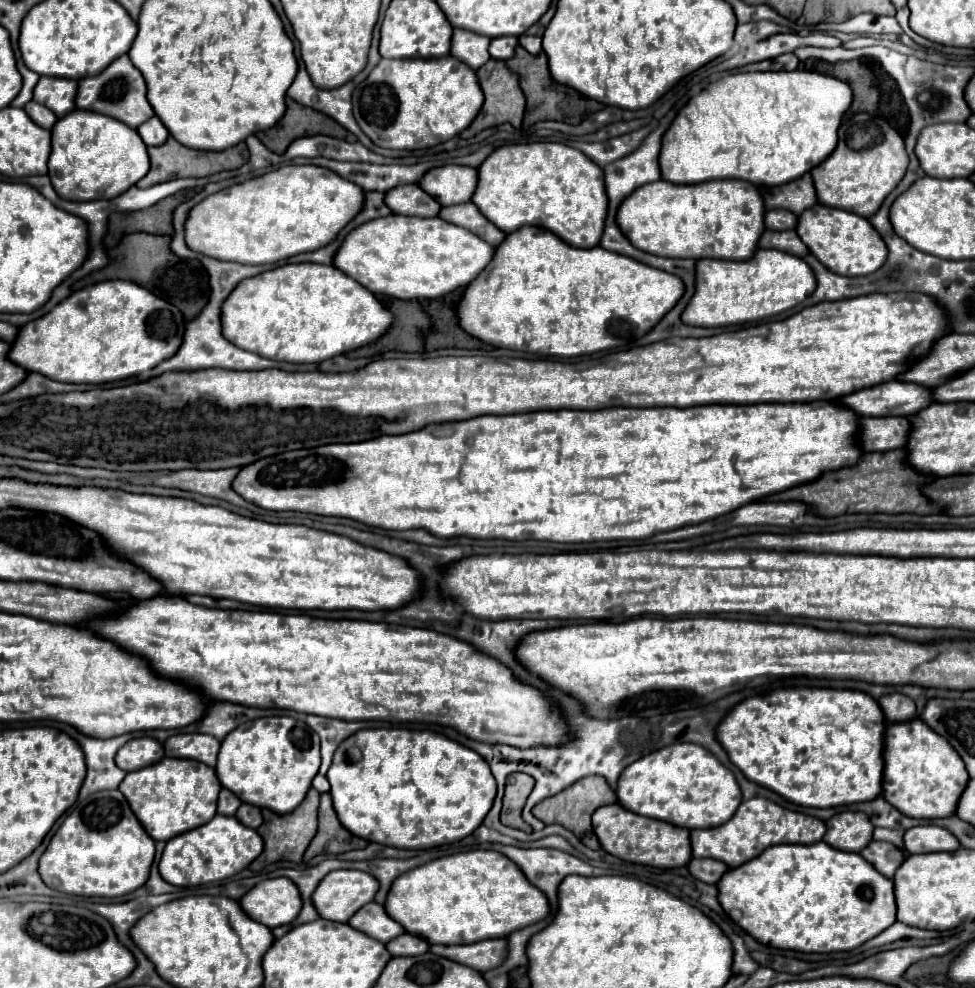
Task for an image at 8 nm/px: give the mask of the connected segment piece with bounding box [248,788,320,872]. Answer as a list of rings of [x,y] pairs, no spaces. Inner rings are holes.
[[[310,788],[304,802],[290,814],[286,816],[278,816],[270,810],[262,810],[262,816],[264,816],[264,824],[258,828],[258,834],[262,836],[264,840],[264,850],[262,854],[248,866],[252,872],[260,872],[266,864],[272,864],[272,862],[278,862],[278,860],[290,860],[290,862],[300,862],[302,860],[302,854],[304,850],[308,848],[310,840],[314,838],[316,834],[316,814],[318,814],[318,802],[320,802],[320,792]]]

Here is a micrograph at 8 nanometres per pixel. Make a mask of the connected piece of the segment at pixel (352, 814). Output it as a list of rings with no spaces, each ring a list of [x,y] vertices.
[[[358,730],[334,752],[328,780],[332,784],[330,794],[334,800],[334,810],[348,832],[370,842],[408,850],[442,846],[466,838],[482,824],[496,798],[496,780],[488,762],[474,750],[430,730]]]

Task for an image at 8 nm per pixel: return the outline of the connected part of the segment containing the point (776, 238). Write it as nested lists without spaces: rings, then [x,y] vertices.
[[[766,230],[760,238],[760,248],[776,248],[776,250],[794,254],[798,258],[804,258],[808,254],[806,244],[798,238],[796,230],[784,230],[784,232]]]

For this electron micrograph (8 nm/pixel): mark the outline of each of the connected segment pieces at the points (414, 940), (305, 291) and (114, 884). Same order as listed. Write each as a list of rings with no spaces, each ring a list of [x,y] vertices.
[[[402,934],[394,940],[390,940],[386,944],[386,948],[390,950],[392,956],[418,956],[418,954],[424,954],[428,952],[430,944],[420,938],[420,936],[412,936],[412,934]]]
[[[284,264],[254,278],[246,278],[222,304],[222,334],[228,342],[258,356],[292,364],[318,364],[368,346],[390,330],[390,322],[394,322],[392,314],[370,290],[362,288],[336,266],[322,264]]]
[[[102,790],[76,806],[40,858],[40,876],[52,890],[74,896],[122,896],[148,880],[154,840],[146,834],[120,790]]]

